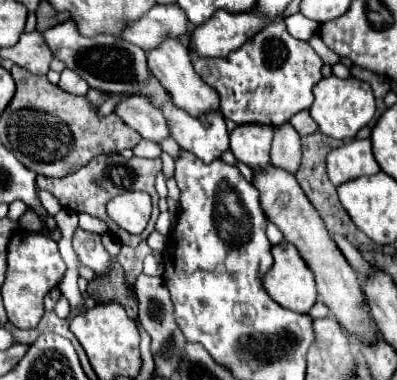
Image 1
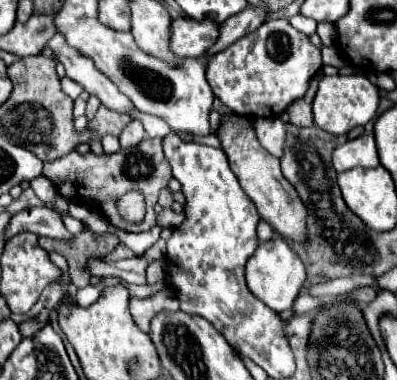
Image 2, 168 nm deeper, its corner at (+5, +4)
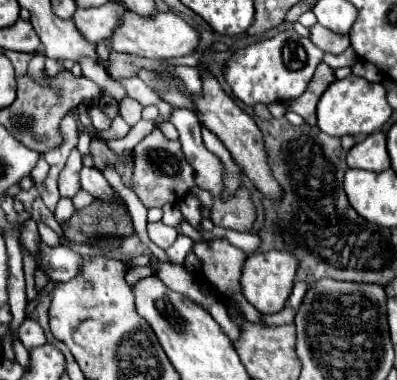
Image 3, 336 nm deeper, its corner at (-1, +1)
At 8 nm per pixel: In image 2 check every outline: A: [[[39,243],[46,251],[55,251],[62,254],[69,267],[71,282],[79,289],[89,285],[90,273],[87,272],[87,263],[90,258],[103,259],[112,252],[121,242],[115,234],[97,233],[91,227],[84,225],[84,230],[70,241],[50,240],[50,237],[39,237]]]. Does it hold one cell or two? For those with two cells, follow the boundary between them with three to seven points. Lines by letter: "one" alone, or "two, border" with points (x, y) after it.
A: one

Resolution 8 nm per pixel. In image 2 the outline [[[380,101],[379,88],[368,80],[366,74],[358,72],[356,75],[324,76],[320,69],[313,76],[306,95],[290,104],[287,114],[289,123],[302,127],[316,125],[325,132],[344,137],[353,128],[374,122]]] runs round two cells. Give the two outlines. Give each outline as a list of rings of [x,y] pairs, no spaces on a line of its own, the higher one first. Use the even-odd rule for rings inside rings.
[[[322,70],[313,76],[308,91],[301,99],[295,100],[289,105],[287,114],[289,114],[289,123],[297,124],[297,126],[309,127],[314,125],[313,121],[313,101],[317,91],[318,83],[324,78]]]
[[[362,72],[356,75],[325,75],[318,83],[313,101],[314,125],[325,132],[344,137],[353,128],[374,122],[380,101],[379,88]]]

